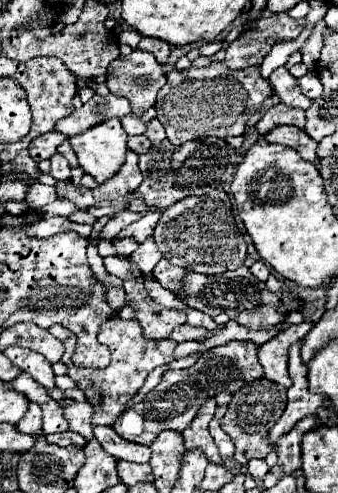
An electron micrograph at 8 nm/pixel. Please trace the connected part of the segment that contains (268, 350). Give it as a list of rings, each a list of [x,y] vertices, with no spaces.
[[[301,323],[301,325],[291,325],[289,329],[277,333],[271,341],[259,347],[259,363],[265,369],[265,377],[269,381],[275,381],[283,387],[291,385],[291,377],[287,371],[287,357],[289,357],[289,347],[303,339],[311,331],[311,323]]]

